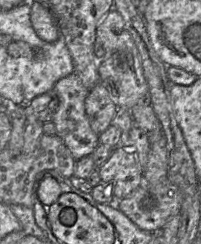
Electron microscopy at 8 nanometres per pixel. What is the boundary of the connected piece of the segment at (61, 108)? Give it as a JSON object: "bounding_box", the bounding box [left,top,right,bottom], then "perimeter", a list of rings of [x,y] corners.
{"bounding_box":[51,72,98,160],"perimeter":[[[73,72],[58,80],[52,91],[58,98],[58,107],[51,119],[56,133],[74,160],[90,155],[98,145],[98,135],[89,123],[85,111],[88,90]]]}

